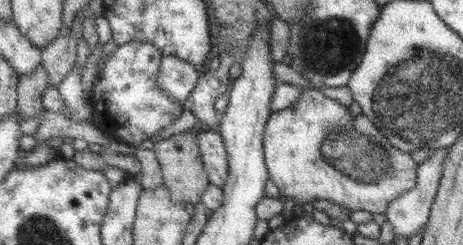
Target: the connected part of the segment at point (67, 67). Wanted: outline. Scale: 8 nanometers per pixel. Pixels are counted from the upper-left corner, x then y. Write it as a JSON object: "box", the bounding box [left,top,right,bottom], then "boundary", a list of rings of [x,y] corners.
{"box":[42,31,79,86],"boundary":[[[72,31],[65,37],[59,36],[43,50],[42,66],[50,73],[51,85],[59,86],[79,61],[78,41]]]}

